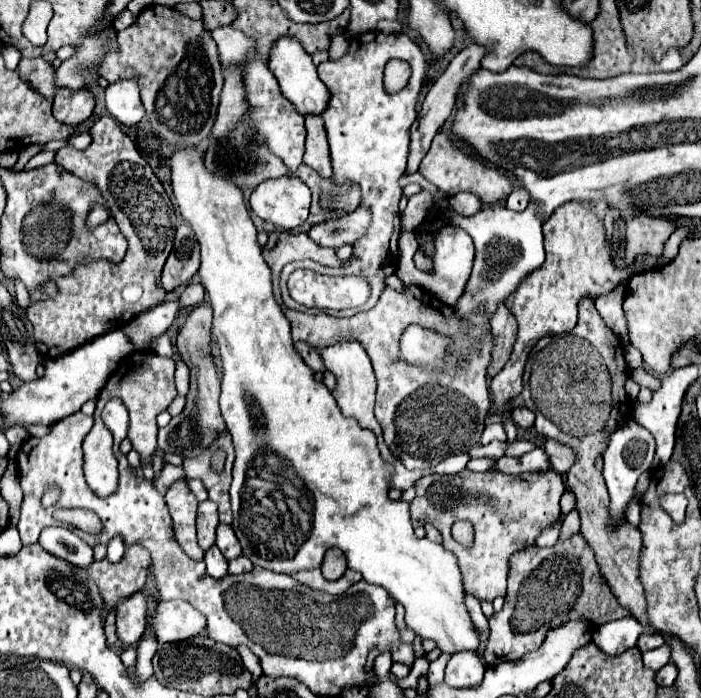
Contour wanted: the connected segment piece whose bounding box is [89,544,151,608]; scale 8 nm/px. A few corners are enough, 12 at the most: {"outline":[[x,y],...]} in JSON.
{"outline":[[135,544],[121,562],[89,566],[105,604],[113,608],[141,590],[149,552]]}

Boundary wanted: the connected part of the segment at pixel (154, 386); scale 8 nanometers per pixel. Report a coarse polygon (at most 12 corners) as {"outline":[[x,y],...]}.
{"outline":[[135,352],[111,374],[99,412],[121,398],[129,440],[149,460],[157,414],[177,396],[175,362]]}

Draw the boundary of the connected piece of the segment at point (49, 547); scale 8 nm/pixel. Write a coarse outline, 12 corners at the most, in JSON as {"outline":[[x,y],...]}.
{"outline":[[45,528],[39,544],[81,568],[93,550],[69,528]]}

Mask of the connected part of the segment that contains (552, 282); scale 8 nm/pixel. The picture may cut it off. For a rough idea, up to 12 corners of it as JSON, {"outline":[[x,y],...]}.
{"outline":[[593,204],[545,222],[545,262],[505,300],[519,324],[493,402],[523,388],[539,338],[569,332],[577,302],[613,290],[625,270]]}

